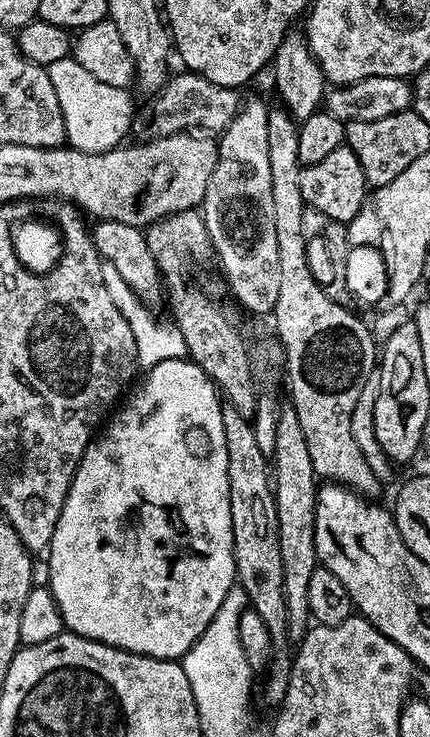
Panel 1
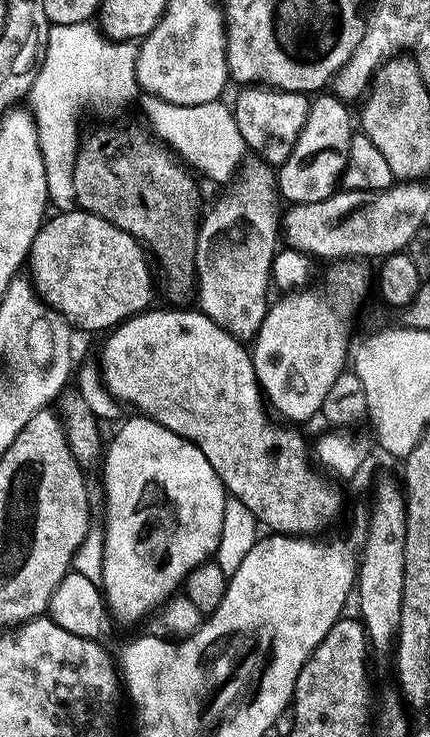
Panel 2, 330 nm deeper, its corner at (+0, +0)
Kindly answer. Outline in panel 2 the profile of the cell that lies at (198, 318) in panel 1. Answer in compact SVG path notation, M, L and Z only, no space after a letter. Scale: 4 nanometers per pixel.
M100 132L81 143L72 175L76 203L83 211L106 218L157 256L168 279L169 301L184 306L196 292L196 247L202 220L197 177L159 139L144 132Z

